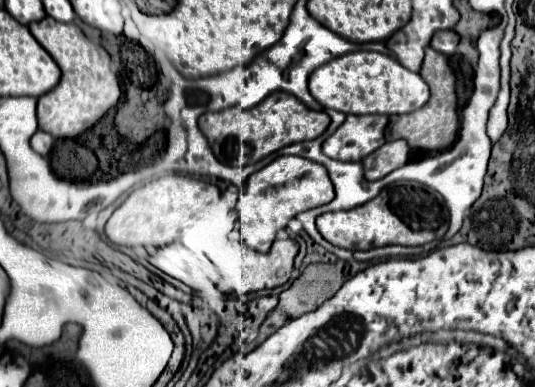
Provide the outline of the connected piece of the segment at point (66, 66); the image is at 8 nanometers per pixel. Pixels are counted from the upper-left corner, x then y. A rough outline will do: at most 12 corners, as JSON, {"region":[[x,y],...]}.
{"region":[[47,16],[29,30],[63,72],[39,130],[75,138],[121,98],[103,46]]}

